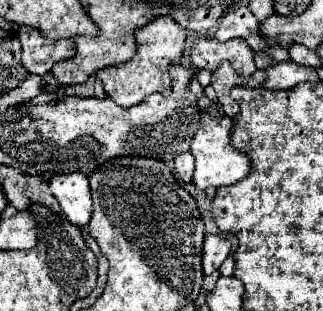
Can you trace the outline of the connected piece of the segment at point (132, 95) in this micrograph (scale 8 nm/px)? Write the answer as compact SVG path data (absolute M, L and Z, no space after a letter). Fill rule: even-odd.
M157 17L149 25L137 29L135 37L137 37L135 61L127 61L125 65L113 65L109 69L97 71L97 77L103 81L105 95L125 109L143 103L151 93L161 93L161 95L171 93L169 65L181 61L185 51L187 31L181 29L181 25L173 21L173 17Z

